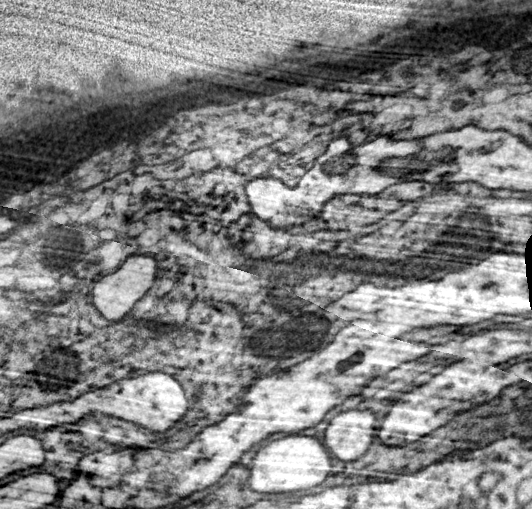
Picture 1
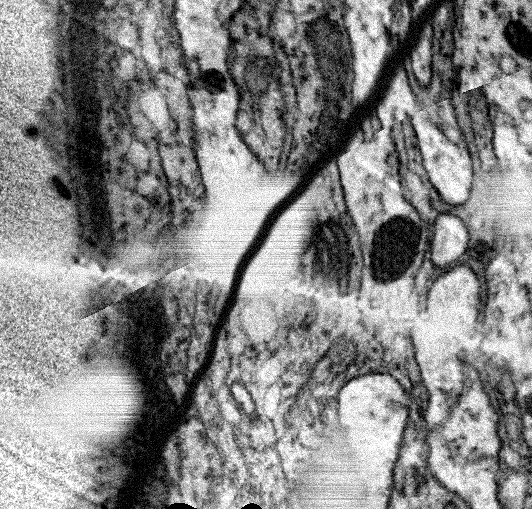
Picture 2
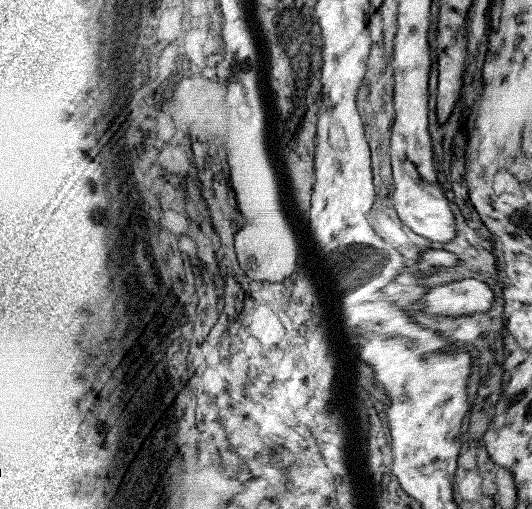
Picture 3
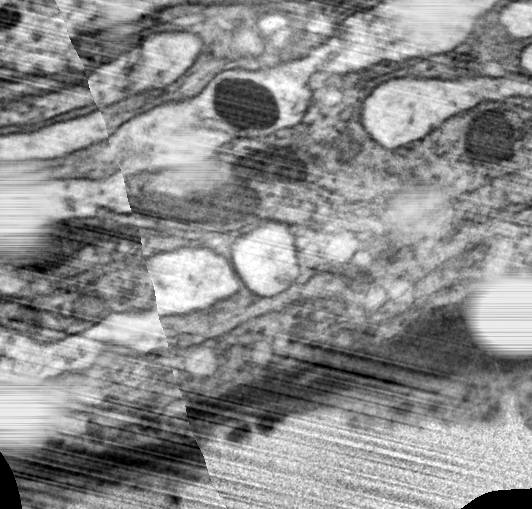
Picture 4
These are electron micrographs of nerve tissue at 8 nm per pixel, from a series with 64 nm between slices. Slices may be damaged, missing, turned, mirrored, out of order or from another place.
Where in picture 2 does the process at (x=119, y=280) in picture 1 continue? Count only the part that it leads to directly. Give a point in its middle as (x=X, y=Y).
(x=241, y=395)

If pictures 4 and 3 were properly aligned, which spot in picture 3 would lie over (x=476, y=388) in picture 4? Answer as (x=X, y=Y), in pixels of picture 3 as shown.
(x=105, y=435)

